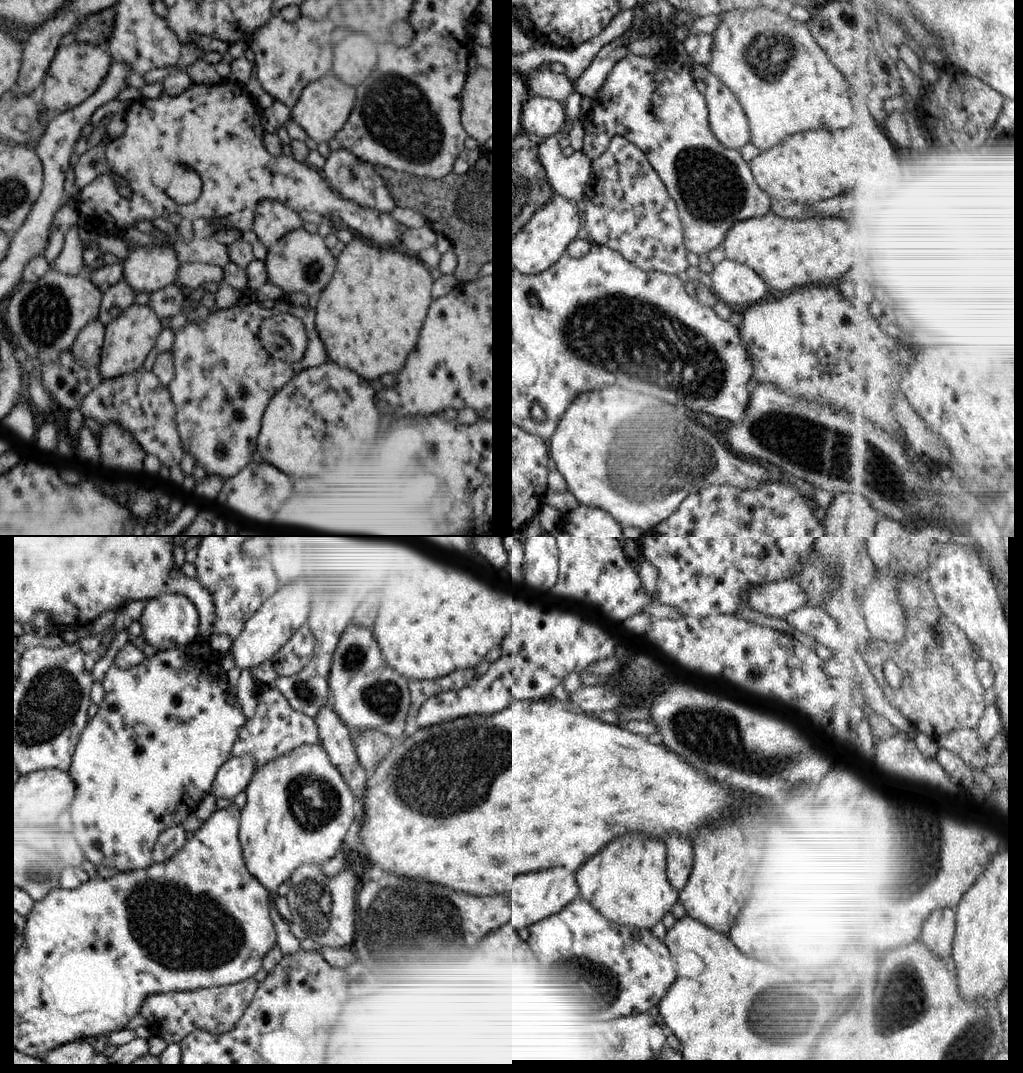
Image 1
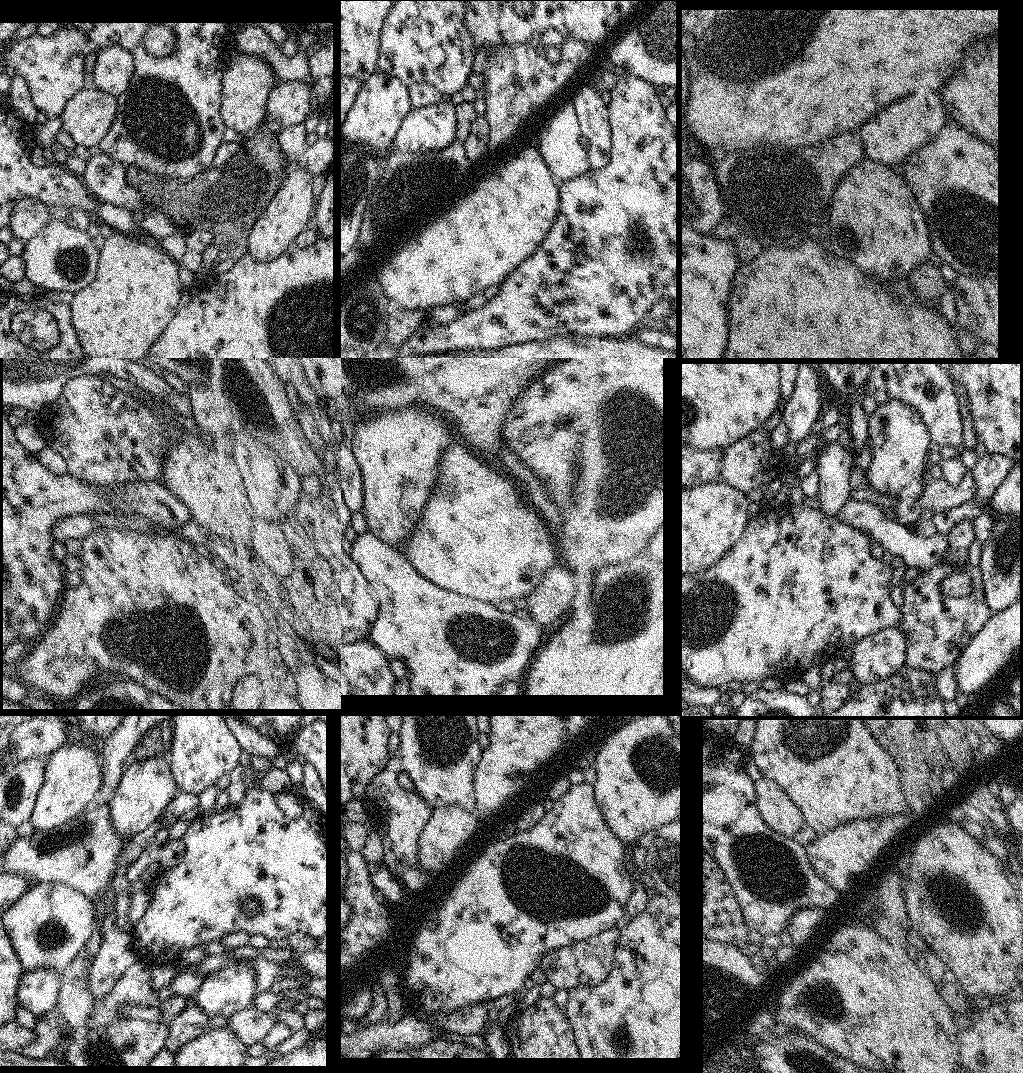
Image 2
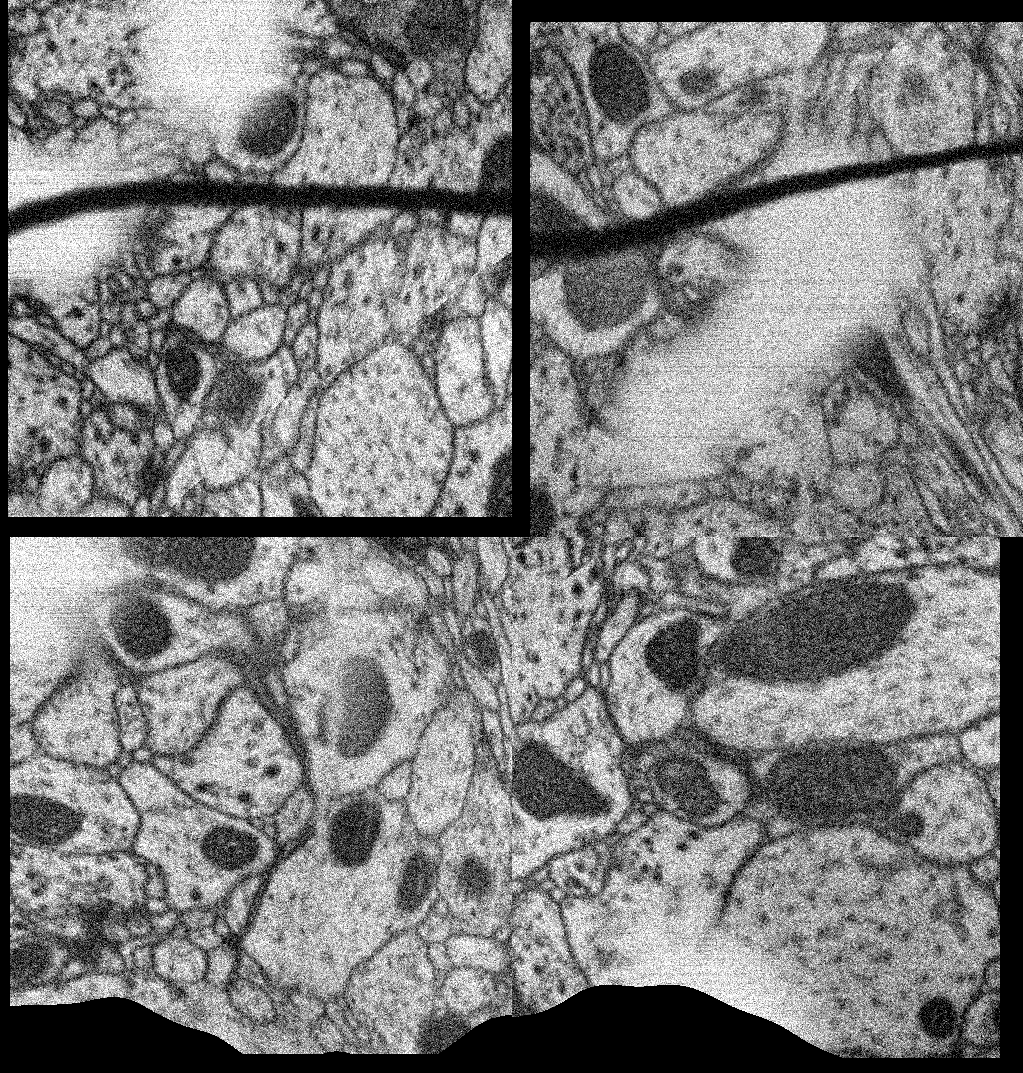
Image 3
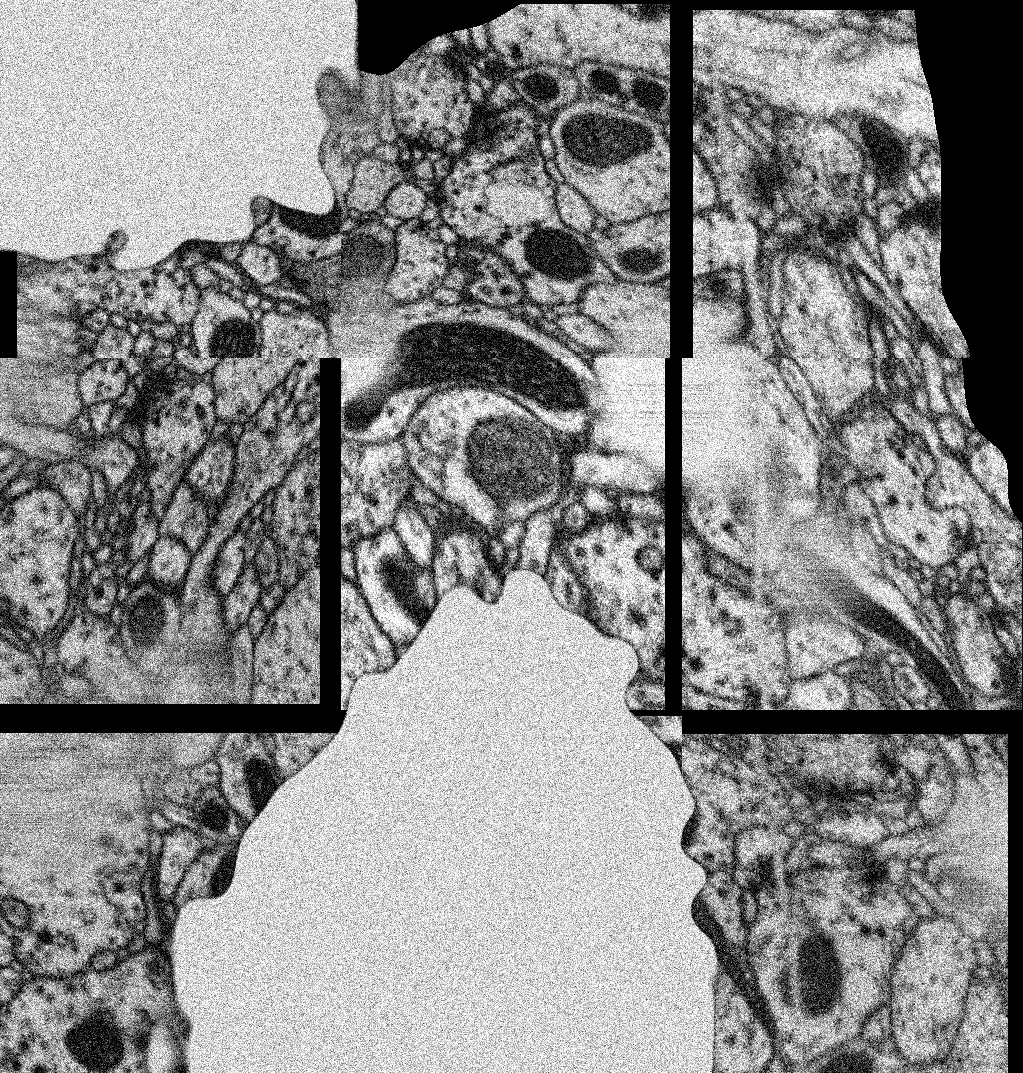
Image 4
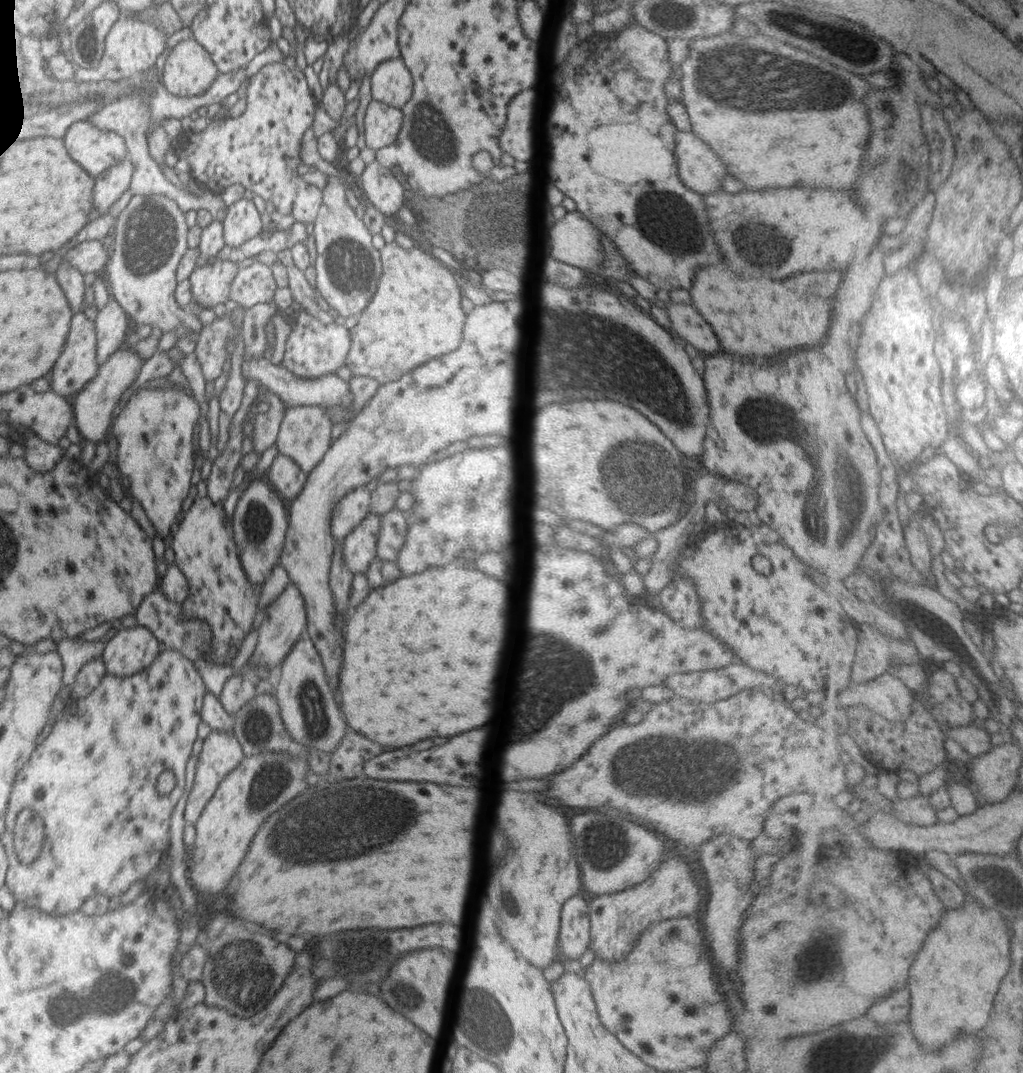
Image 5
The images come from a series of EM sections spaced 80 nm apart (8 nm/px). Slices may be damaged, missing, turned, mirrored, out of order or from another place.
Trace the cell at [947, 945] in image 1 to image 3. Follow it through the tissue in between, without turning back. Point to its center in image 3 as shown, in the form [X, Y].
[397, 785]

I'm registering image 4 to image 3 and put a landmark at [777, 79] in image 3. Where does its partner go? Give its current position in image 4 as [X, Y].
[734, 273]

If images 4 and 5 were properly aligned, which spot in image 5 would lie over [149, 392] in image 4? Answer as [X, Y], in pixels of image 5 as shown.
[287, 309]

